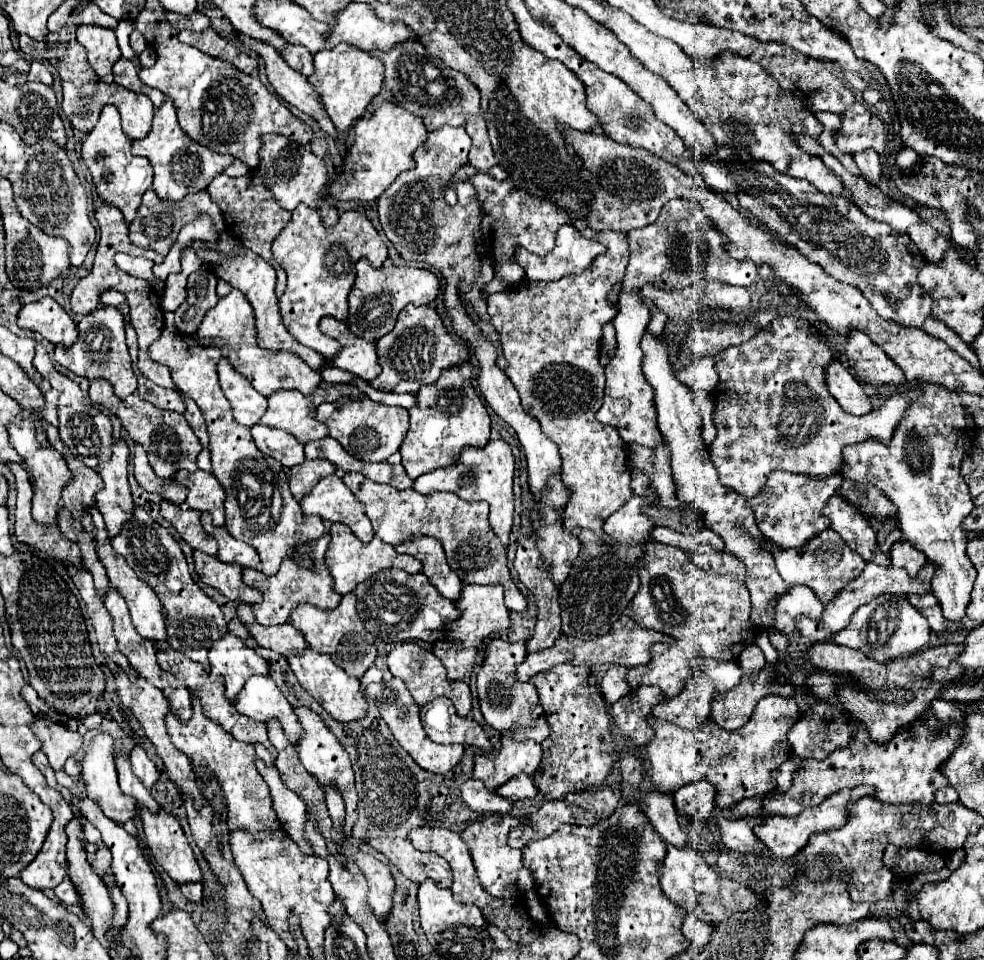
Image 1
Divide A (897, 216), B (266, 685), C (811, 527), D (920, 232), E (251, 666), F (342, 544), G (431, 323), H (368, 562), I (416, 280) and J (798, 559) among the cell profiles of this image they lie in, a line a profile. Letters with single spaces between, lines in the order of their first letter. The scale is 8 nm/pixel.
A
B
C
D
E
F H
G
I
J

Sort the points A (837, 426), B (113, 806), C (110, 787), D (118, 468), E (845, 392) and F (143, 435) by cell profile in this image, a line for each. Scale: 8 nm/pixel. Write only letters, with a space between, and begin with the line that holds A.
A
B C
D
E
F

